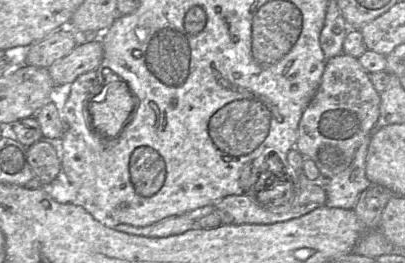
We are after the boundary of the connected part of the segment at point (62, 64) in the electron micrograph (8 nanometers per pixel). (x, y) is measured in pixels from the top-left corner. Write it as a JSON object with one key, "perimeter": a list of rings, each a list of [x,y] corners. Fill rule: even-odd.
{"perimeter":[[[100,39],[77,45],[68,55],[48,67],[54,86],[71,84],[81,74],[98,68],[103,55]]]}

